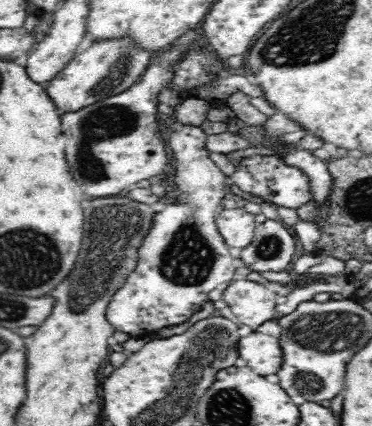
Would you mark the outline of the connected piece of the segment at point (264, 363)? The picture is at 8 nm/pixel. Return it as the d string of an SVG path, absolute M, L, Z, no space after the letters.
M255 329L238 339L236 351L246 366L259 375L277 373L281 367L282 351L279 340Z

